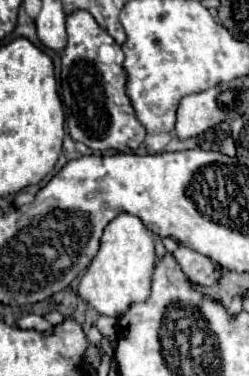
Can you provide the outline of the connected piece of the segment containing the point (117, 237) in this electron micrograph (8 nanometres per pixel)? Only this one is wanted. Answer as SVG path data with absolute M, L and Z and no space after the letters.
M122 212L106 226L100 250L80 280L80 296L100 314L118 318L134 302L146 302L146 298L150 296L154 260L156 256L152 232L146 230L138 216Z

